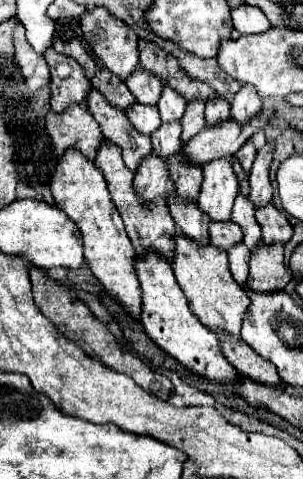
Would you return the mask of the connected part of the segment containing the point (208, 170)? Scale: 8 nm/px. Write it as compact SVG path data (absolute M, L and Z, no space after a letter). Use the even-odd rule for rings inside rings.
M230 158L212 160L204 166L204 182L198 208L214 222L230 220L234 198L238 196L238 180L232 172Z

